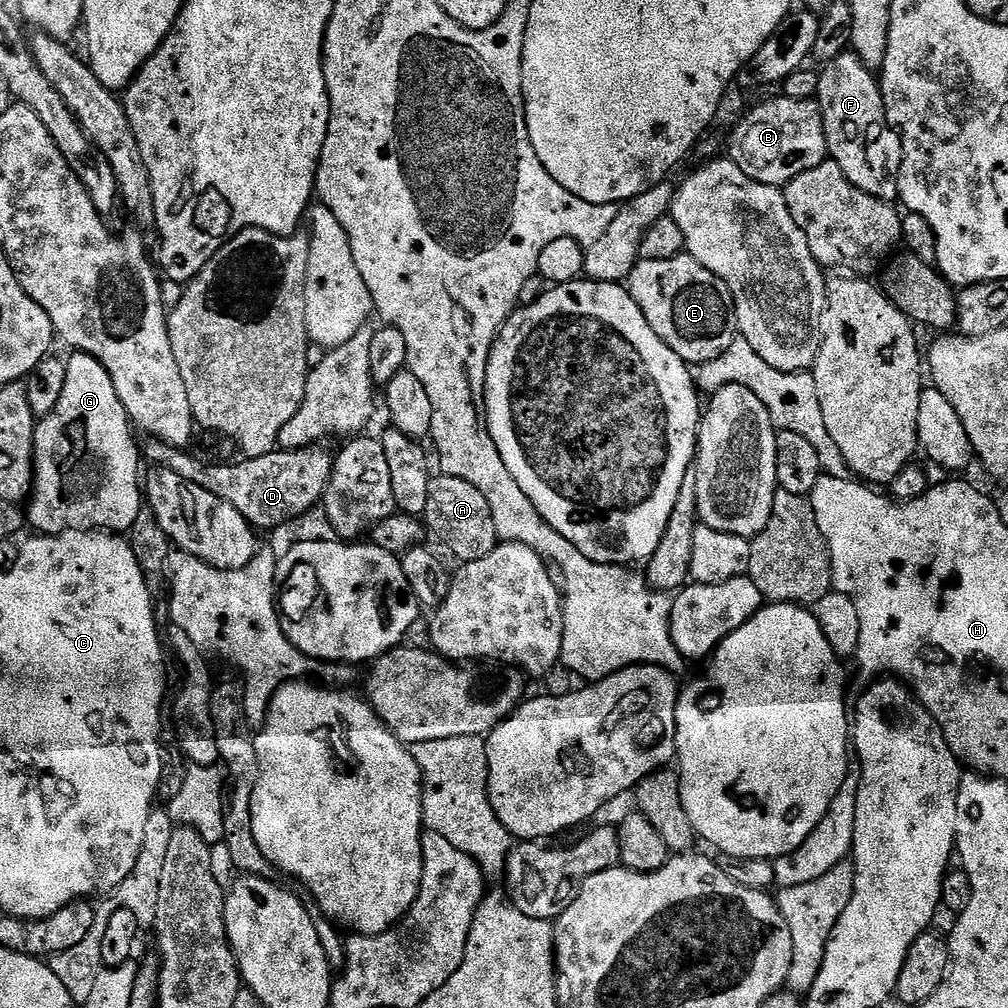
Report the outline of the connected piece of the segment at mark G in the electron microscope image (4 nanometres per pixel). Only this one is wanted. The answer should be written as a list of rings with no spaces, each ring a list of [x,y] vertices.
[[[73,351],[71,355],[72,357],[67,357],[66,360],[66,387],[62,390],[62,398],[58,398],[58,406],[54,406],[52,413],[49,416],[43,417],[36,426],[36,437],[34,438],[36,470],[34,473],[32,495],[26,504],[26,520],[31,527],[32,524],[36,527],[33,529],[37,533],[46,536],[61,536],[63,532],[95,532],[97,530],[124,534],[134,526],[134,522],[138,518],[142,507],[142,472],[140,476],[142,457],[138,447],[138,440],[132,437],[134,425],[129,420],[128,412],[118,398],[118,390],[114,388],[114,382],[110,378],[106,366],[102,366],[102,362],[98,362],[98,358],[94,358],[85,352]]]

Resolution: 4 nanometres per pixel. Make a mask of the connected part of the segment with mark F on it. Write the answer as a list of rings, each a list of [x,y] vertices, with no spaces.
[[[851,50],[834,58],[829,64],[823,65],[818,73],[820,81],[815,101],[819,104],[820,113],[824,119],[830,159],[838,166],[842,166],[842,174],[846,174],[846,178],[850,178],[850,182],[854,182],[854,186],[858,186],[858,190],[866,190],[866,194],[879,200],[895,201],[900,195],[898,174],[902,166],[904,151],[899,134],[888,125],[877,73],[873,69],[867,68]]]

